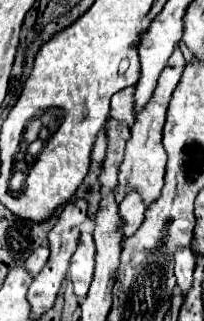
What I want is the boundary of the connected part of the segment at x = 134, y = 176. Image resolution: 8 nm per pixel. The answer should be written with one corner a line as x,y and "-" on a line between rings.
175,47
175,53
169,57
169,63
167,63
167,67
163,69
163,73
159,77
157,89
151,97
151,105
147,105
147,109
143,109
143,113
139,113
135,125
131,127
131,139
127,141
125,159
119,167
119,185
115,189
117,203
121,203
123,197
131,191
137,191
143,197
145,205
151,205
153,201
157,201
161,197
163,175
165,175
165,165
167,165
167,155
165,155
165,149
163,149
163,143
161,143
161,133
163,133
167,105
169,105
169,99
171,99
171,93
173,93
175,85
179,83
183,67
185,67
183,53
179,51
179,47

